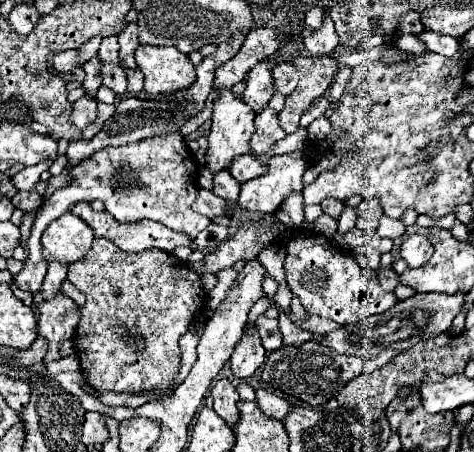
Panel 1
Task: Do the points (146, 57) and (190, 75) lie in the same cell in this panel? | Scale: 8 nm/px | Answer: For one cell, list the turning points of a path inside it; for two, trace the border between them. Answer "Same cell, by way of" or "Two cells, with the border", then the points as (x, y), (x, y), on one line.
Same cell, by way of (173, 75)

